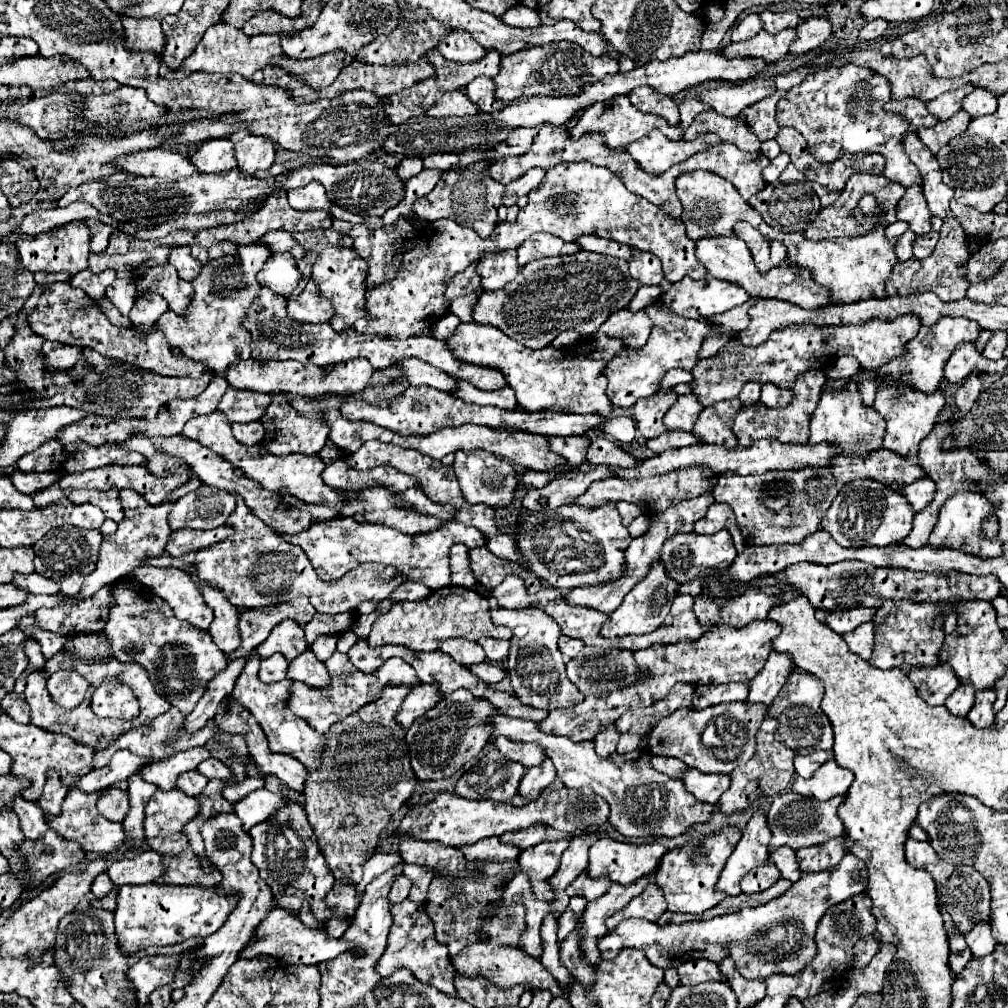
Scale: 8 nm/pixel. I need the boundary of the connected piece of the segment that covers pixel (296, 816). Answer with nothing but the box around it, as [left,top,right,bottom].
[248,802,336,924]

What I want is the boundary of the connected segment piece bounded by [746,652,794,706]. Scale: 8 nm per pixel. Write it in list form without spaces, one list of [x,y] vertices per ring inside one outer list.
[[[770,652],[770,658],[768,658],[766,666],[762,668],[762,672],[748,684],[750,694],[748,694],[746,702],[770,706],[792,670],[794,670],[794,664],[788,658],[788,654]]]

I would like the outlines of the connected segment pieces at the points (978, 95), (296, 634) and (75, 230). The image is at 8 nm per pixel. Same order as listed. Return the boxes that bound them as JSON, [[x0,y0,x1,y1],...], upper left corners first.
[[962,88,996,118],[256,620,308,662],[16,222,90,276]]

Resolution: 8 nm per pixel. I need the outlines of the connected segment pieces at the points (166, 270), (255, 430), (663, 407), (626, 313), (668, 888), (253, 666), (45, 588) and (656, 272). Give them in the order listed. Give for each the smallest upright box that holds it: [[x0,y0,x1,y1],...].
[[136,264,192,314],[232,422,264,444],[634,388,678,438],[602,308,652,348],[656,828,742,914],[232,658,324,770],[14,574,60,594],[628,250,664,286]]

